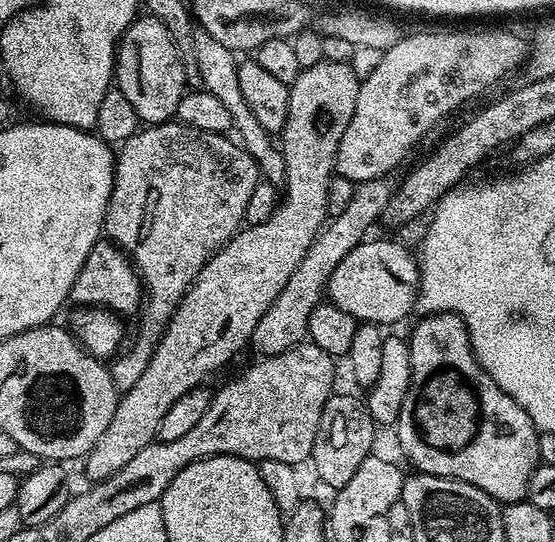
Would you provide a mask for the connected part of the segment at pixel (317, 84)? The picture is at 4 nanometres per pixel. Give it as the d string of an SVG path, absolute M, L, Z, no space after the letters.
M321 60L316 66L303 68L294 83L289 85L287 122L280 133L280 151L286 167L286 194L284 190L284 195L270 218L259 224L243 227L202 267L194 284L184 293L177 310L163 328L162 337L158 339L144 374L140 374L140 379L136 381L136 386L132 386L132 390L119 395L112 422L108 422L104 434L96 438L96 446L92 446L92 450L86 453L84 463L87 481L97 482L116 474L116 470L123 468L138 451L144 450L144 446L154 443L158 439L160 422L164 419L164 414L168 414L168 409L180 397L188 394L188 390L206 382L217 368L224 367L242 347L246 348L251 343L256 324L272 306L272 302L276 301L276 296L284 289L288 278L292 277L292 272L300 265L327 223L330 181L336 172L340 138L344 138L344 130L348 130L354 117L359 83L360 76L353 63L345 60Z

